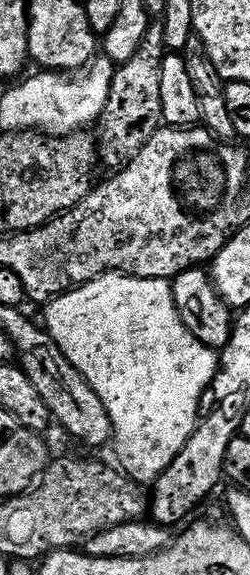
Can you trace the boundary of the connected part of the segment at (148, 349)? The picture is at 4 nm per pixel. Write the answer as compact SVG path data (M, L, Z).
M108 273L90 283L74 287L71 292L47 302L44 323L54 343L58 343L62 355L74 363L86 383L94 387L98 399L102 399L110 415L119 468L131 481L148 487L178 459L195 432L201 416L200 400L204 393L206 397L212 382L216 380L218 353L191 337L175 305L136 305L136 285L137 278L127 277L124 273Z

